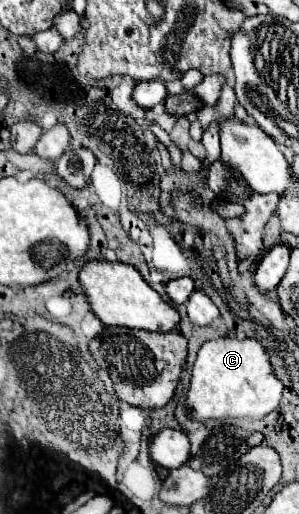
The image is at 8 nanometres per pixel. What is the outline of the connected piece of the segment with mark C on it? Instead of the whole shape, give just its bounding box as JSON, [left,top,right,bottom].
[184,339,282,421]

